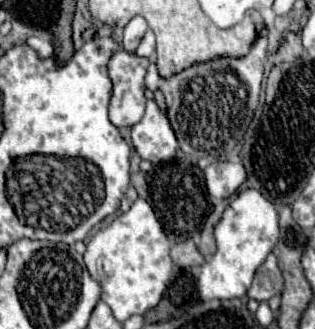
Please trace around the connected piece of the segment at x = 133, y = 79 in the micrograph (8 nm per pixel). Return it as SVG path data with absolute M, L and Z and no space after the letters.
M124 49L116 51L108 63L108 77L112 81L110 97L110 121L116 127L132 127L142 119L144 113L144 75L148 69L148 59L128 53Z

